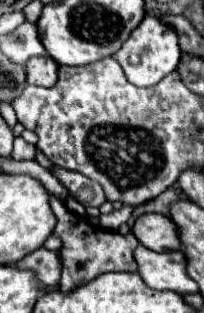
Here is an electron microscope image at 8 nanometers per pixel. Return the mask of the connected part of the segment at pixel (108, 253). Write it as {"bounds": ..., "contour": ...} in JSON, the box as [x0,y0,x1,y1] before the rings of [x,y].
{"bounds":[50,194,138,292],"contour":[[[50,194],[50,206],[58,218],[52,234],[62,240],[62,248],[58,250],[58,256],[62,258],[62,278],[58,282],[58,288],[62,292],[70,292],[78,284],[88,282],[104,272],[136,272],[132,250],[138,246],[138,240],[134,234],[122,236],[118,232],[106,232],[100,226],[90,224],[86,218],[78,220],[78,214],[72,214],[56,194]]]}

